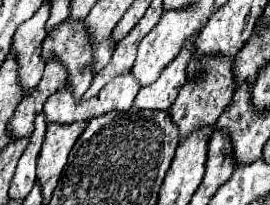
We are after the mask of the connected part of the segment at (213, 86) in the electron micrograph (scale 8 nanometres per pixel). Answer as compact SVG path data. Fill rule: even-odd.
M217 57L217 59L207 59L207 61L203 63L203 75L201 75L201 79L197 79L197 83L187 83L187 85L181 87L177 101L173 103L173 107L171 107L171 111L169 111L173 123L179 127L179 139L189 137L189 135L197 133L197 131L203 129L203 127L213 129L213 125L217 123L219 115L221 115L221 113L225 111L225 107L229 105L229 99L233 97L233 91L235 91L231 67L233 67L233 63L231 63L229 59L225 59L225 57L223 57L223 59L221 59L221 57ZM217 67L221 67L221 69L219 69L219 73L221 73L221 79L219 79L221 85L217 85Z

